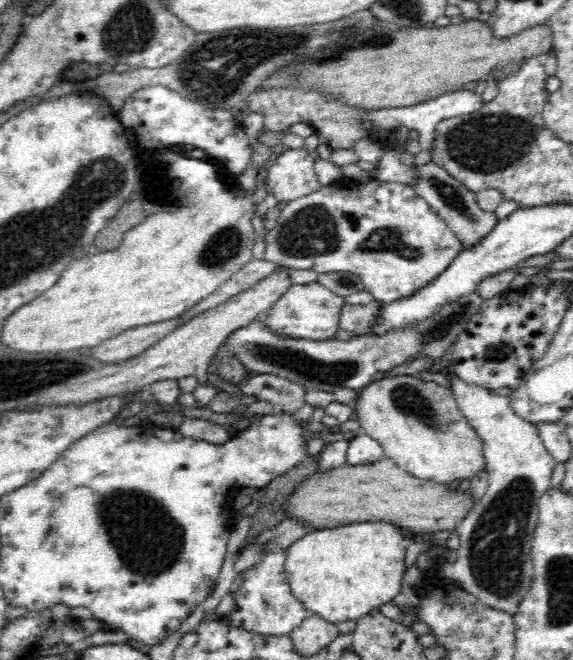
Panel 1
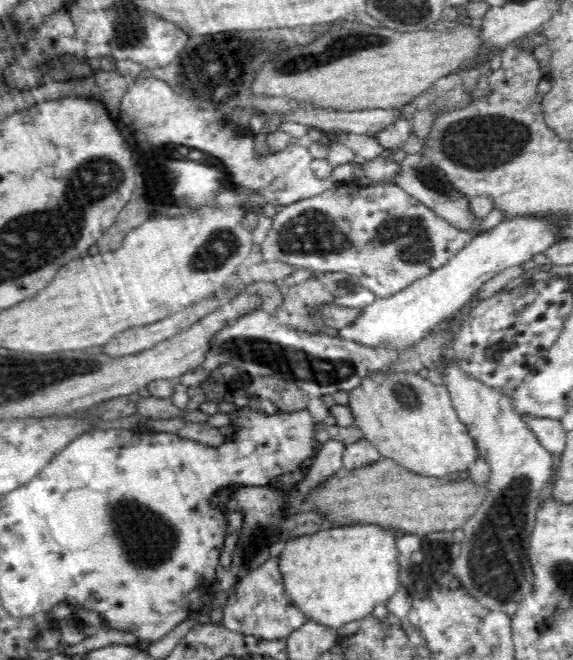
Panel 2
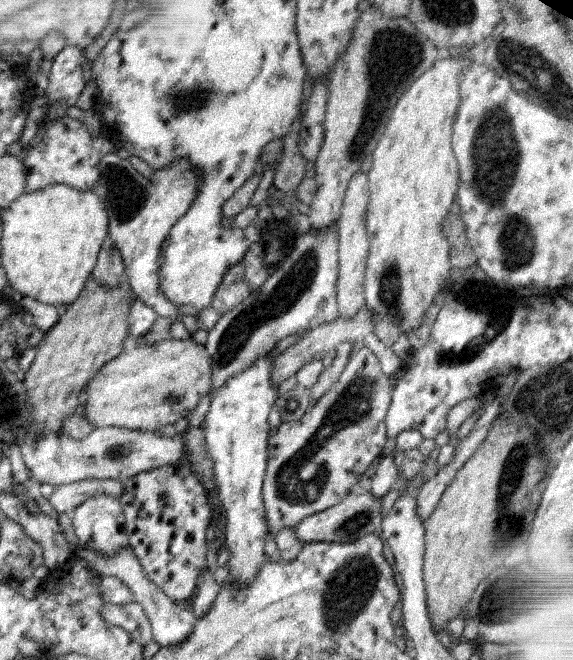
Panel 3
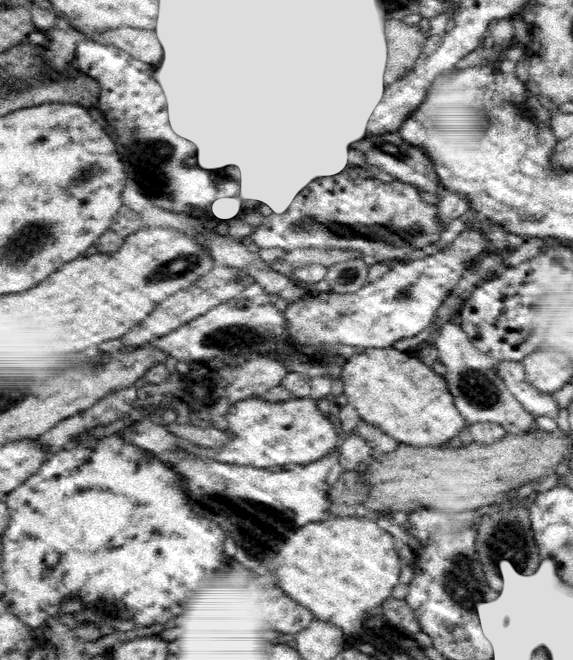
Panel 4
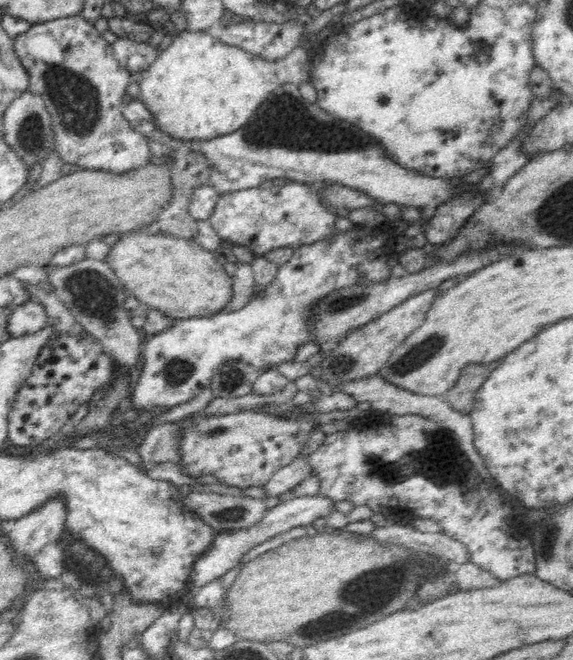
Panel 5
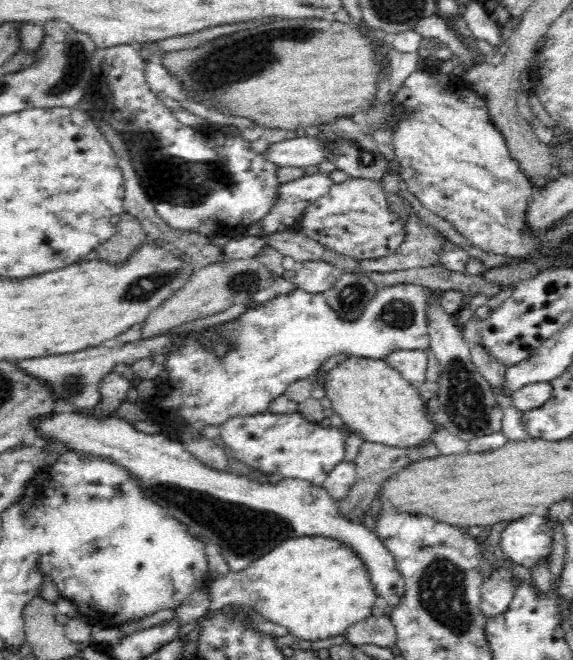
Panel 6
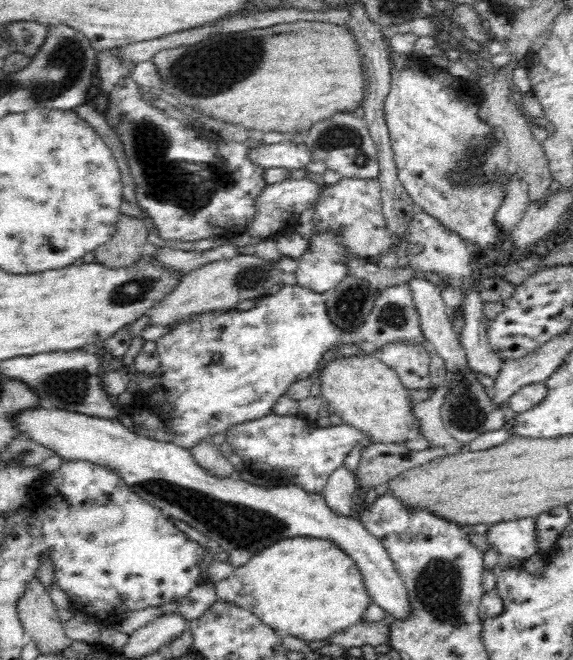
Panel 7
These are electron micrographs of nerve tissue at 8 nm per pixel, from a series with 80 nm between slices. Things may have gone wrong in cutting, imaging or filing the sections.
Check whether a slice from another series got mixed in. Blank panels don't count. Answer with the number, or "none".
none

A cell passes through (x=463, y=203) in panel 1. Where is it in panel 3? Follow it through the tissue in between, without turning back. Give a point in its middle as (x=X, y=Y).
(x=354, y=516)

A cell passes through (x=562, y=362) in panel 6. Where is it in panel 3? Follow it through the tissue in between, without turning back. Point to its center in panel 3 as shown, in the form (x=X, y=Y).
(x=171, y=622)

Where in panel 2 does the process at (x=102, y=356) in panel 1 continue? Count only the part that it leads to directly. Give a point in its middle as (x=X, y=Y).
(x=131, y=342)

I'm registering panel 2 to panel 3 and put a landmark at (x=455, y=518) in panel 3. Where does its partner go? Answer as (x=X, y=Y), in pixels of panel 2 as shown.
(x=359, y=88)

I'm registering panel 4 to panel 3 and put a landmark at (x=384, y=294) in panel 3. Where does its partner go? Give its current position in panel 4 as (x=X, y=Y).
(x=203, y=258)

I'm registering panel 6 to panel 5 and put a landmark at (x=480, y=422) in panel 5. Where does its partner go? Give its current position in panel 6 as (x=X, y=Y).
(x=116, y=201)

